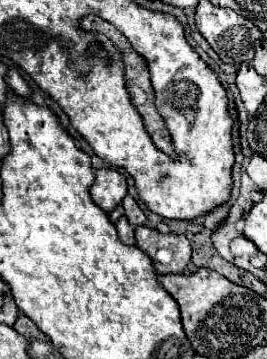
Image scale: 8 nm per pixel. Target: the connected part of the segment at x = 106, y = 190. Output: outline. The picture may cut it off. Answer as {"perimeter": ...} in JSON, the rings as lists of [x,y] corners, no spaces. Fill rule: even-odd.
{"perimeter":[[[115,168],[97,170],[95,184],[91,186],[91,198],[99,208],[111,212],[115,206],[121,204],[125,194],[127,194],[127,180],[119,170]]]}

